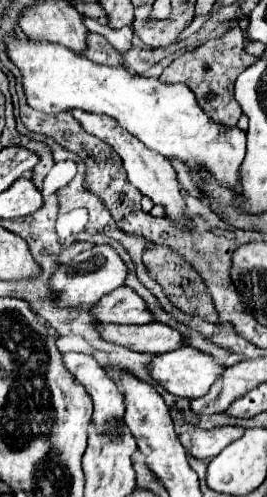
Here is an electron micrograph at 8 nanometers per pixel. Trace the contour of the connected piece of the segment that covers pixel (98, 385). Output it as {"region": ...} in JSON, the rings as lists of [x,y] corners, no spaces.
{"region":[[[65,353],[63,363],[73,379],[83,385],[87,395],[93,399],[93,423],[97,433],[117,435],[117,425],[125,415],[125,401],[115,381],[91,355]]]}

